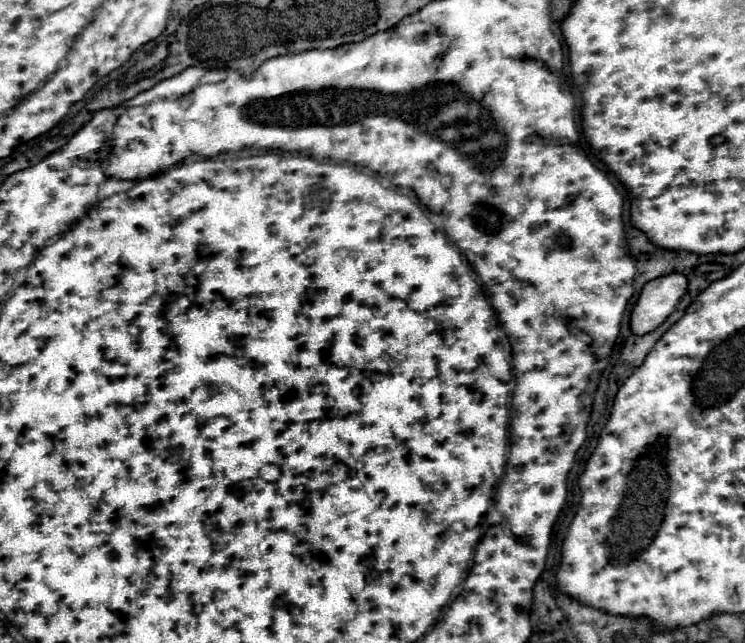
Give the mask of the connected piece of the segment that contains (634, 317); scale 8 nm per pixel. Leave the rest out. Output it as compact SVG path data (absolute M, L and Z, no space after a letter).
M661 276L647 282L631 312L631 332L643 336L661 326L685 290L687 280L683 280L683 276Z

